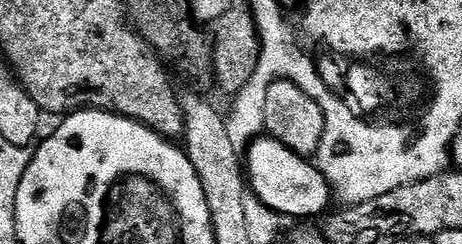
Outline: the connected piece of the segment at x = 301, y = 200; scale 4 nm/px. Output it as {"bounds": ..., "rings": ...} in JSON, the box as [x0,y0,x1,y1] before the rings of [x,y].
{"bounds":[247,137,331,219],"rings":[[[258,137],[247,148],[247,175],[257,179],[256,194],[263,205],[277,211],[282,217],[294,215],[301,219],[304,215],[321,215],[331,200],[331,188],[320,166],[313,167],[308,158],[296,155],[287,145],[268,137]]]}

